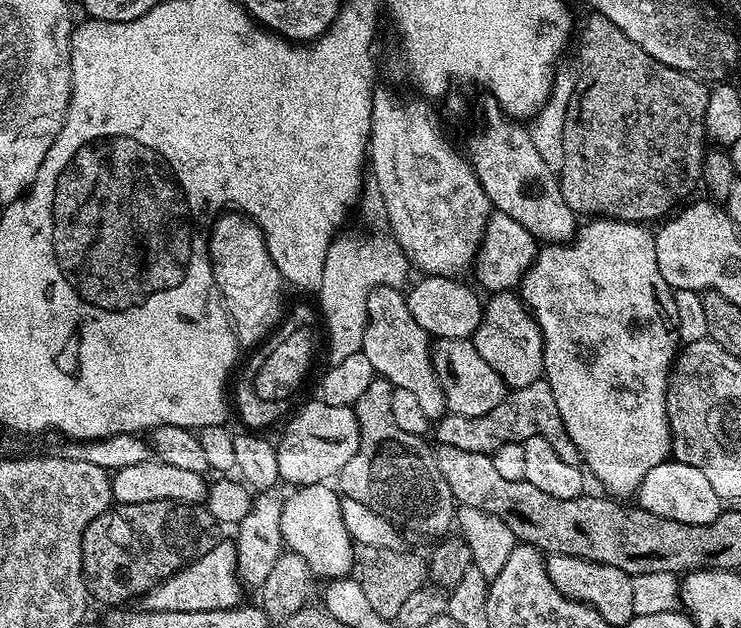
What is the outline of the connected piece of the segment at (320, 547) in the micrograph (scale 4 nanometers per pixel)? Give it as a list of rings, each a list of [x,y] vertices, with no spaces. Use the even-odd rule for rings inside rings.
[[[311,484],[299,487],[288,500],[281,503],[279,530],[283,545],[306,558],[309,573],[313,577],[331,580],[347,577],[355,567],[355,545],[344,526],[339,493],[328,484]]]

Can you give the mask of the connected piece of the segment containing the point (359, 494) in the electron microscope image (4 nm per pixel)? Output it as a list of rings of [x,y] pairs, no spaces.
[[[383,378],[372,380],[366,390],[362,390],[362,398],[358,398],[354,406],[360,431],[358,450],[354,450],[354,458],[342,466],[338,477],[339,491],[392,521],[397,529],[413,532],[416,536],[443,537],[448,532],[447,528],[453,527],[458,505],[450,494],[450,486],[446,486],[446,478],[442,478],[442,473],[438,471],[435,451],[430,444],[428,448],[427,439],[408,434],[394,422],[393,409],[390,407],[392,392],[391,382]]]

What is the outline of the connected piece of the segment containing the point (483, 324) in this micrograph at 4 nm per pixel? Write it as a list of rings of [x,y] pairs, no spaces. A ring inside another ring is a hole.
[[[515,291],[498,292],[489,295],[487,299],[478,330],[470,337],[472,344],[509,389],[530,386],[530,382],[544,375],[544,335]]]

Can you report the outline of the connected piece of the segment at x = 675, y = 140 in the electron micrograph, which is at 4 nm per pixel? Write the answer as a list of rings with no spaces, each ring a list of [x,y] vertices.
[[[593,11],[587,15],[584,25],[578,28],[580,49],[576,56],[580,59],[580,69],[574,72],[572,97],[562,130],[562,166],[558,173],[562,198],[566,198],[566,206],[570,206],[572,212],[584,218],[659,221],[681,201],[691,197],[691,192],[701,183],[709,89],[705,81],[692,73],[679,72],[650,58],[650,54],[630,42],[610,18]]]

